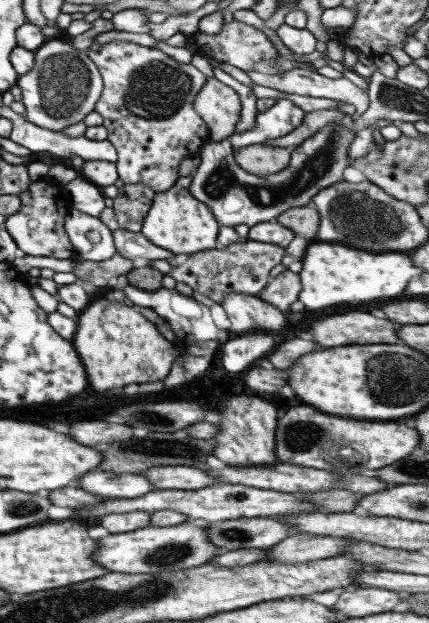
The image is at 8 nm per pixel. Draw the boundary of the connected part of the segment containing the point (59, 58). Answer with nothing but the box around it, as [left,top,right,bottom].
[17,38,103,131]

